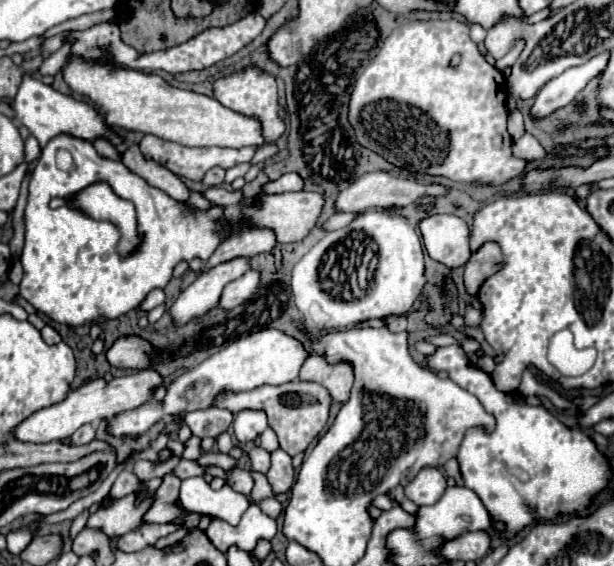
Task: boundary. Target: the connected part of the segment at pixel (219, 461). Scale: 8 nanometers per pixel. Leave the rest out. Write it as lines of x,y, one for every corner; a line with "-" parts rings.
208,454
208,456
200,456
196,462
200,466
218,466
218,468
224,468
224,470
236,466
236,460
230,458
228,454

